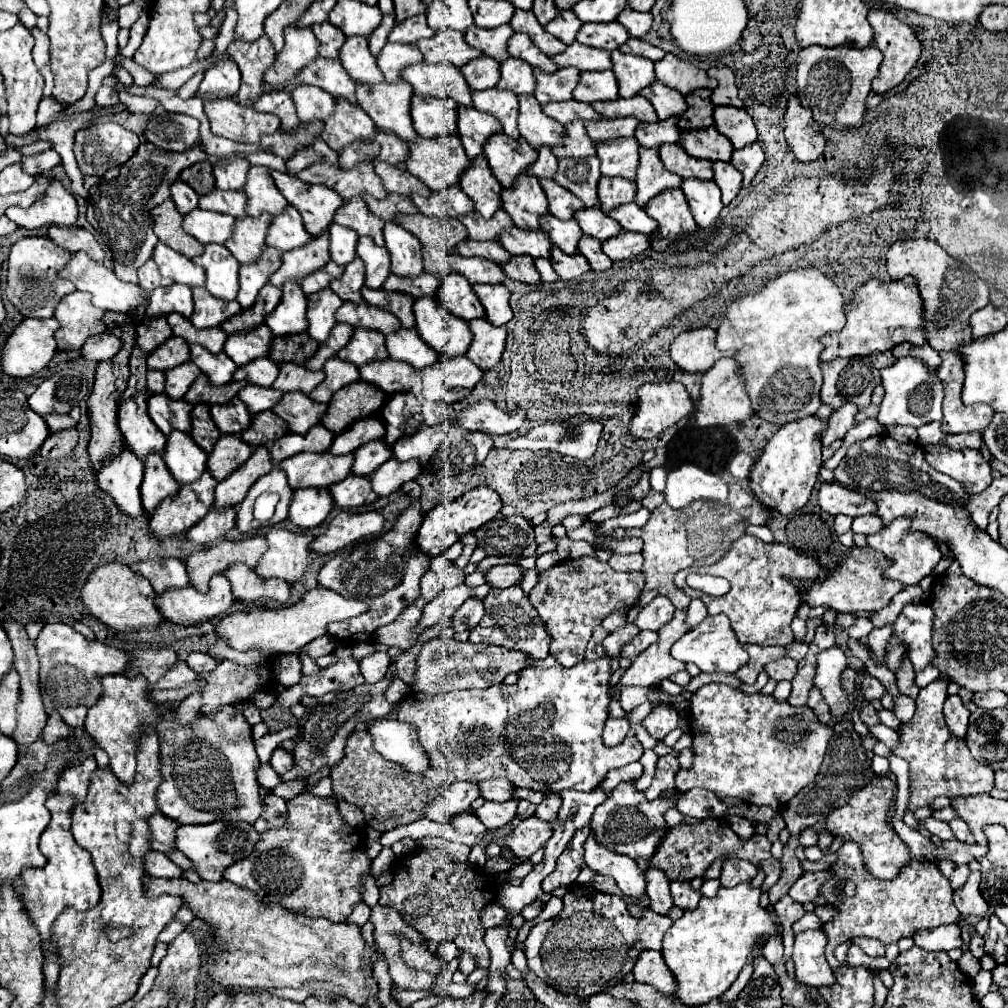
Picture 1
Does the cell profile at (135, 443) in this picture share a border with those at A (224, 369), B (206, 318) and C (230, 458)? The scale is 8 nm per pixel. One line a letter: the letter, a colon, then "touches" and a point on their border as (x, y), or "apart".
A: apart
B: apart
C: apart

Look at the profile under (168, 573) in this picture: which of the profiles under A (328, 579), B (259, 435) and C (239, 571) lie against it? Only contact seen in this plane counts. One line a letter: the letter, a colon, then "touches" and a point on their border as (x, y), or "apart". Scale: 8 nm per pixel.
A: apart
B: apart
C: apart

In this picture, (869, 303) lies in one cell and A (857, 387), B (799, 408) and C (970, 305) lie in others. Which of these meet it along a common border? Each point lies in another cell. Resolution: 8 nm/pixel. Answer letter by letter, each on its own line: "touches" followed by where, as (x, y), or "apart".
A: touches (845, 357)
B: touches (832, 331)
C: touches (921, 300)

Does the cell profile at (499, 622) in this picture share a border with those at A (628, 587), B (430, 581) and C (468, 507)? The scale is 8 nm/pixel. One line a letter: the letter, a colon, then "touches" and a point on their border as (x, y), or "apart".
A: touches (543, 622)
B: apart
C: apart

